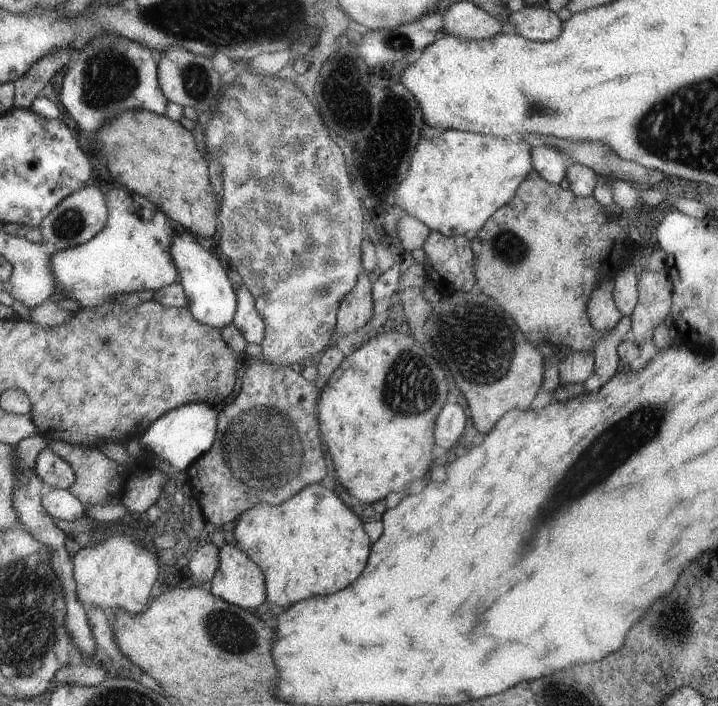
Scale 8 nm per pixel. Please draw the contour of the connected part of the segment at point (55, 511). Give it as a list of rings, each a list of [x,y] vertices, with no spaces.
[[[46,487],[42,493],[42,504],[53,518],[65,521],[75,521],[87,514],[83,503],[68,489]]]

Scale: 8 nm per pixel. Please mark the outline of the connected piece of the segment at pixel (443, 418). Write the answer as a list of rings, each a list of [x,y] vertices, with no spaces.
[[[448,404],[448,410],[440,414],[440,424],[436,426],[436,444],[447,452],[465,432],[466,414],[460,404]]]

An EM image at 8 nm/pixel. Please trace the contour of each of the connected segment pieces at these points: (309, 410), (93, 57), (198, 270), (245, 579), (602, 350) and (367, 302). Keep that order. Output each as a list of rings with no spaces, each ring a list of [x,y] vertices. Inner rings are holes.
[[[261,359],[251,364],[244,374],[242,380],[242,390],[236,396],[234,402],[230,402],[227,406],[221,408],[219,412],[218,436],[216,437],[215,445],[212,449],[203,455],[193,465],[186,469],[188,484],[193,491],[193,498],[198,500],[202,510],[202,516],[208,528],[219,530],[225,523],[236,520],[237,516],[242,516],[249,509],[260,504],[280,505],[290,498],[295,497],[305,487],[322,482],[322,478],[328,474],[326,470],[326,460],[324,460],[324,452],[322,452],[322,442],[320,442],[320,430],[318,430],[318,414],[316,414],[316,400],[318,400],[318,388],[304,379],[303,376],[294,372],[292,368],[283,367],[282,365],[272,365]]]
[[[106,33],[78,49],[76,60],[69,65],[61,82],[60,101],[93,146],[96,130],[118,112],[144,108],[164,115],[167,96],[156,80],[159,64],[156,64],[154,56],[158,54],[148,50],[143,43]]]
[[[181,228],[175,234],[174,244],[171,246],[171,256],[179,270],[178,282],[183,284],[190,303],[188,308],[195,320],[221,330],[224,326],[234,322],[237,310],[236,292],[232,288],[228,274],[224,272],[222,264],[218,262],[218,258],[210,250],[202,248],[197,241],[194,236]]]
[[[225,543],[219,549],[219,570],[208,589],[215,598],[258,612],[260,604],[267,598],[262,572],[238,546]]]
[[[623,316],[611,333],[601,334],[598,345],[594,346],[592,354],[595,356],[595,372],[602,385],[618,373],[620,362],[617,349],[631,329],[632,318]]]
[[[368,272],[361,273],[358,285],[345,297],[339,307],[336,337],[361,330],[373,317],[372,282]]]

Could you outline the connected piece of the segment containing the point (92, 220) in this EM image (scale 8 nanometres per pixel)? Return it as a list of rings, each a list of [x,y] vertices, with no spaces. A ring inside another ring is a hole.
[[[84,186],[84,189],[70,194],[52,210],[51,214],[39,227],[44,241],[54,244],[56,249],[63,251],[91,241],[107,226],[107,200],[98,186]]]

